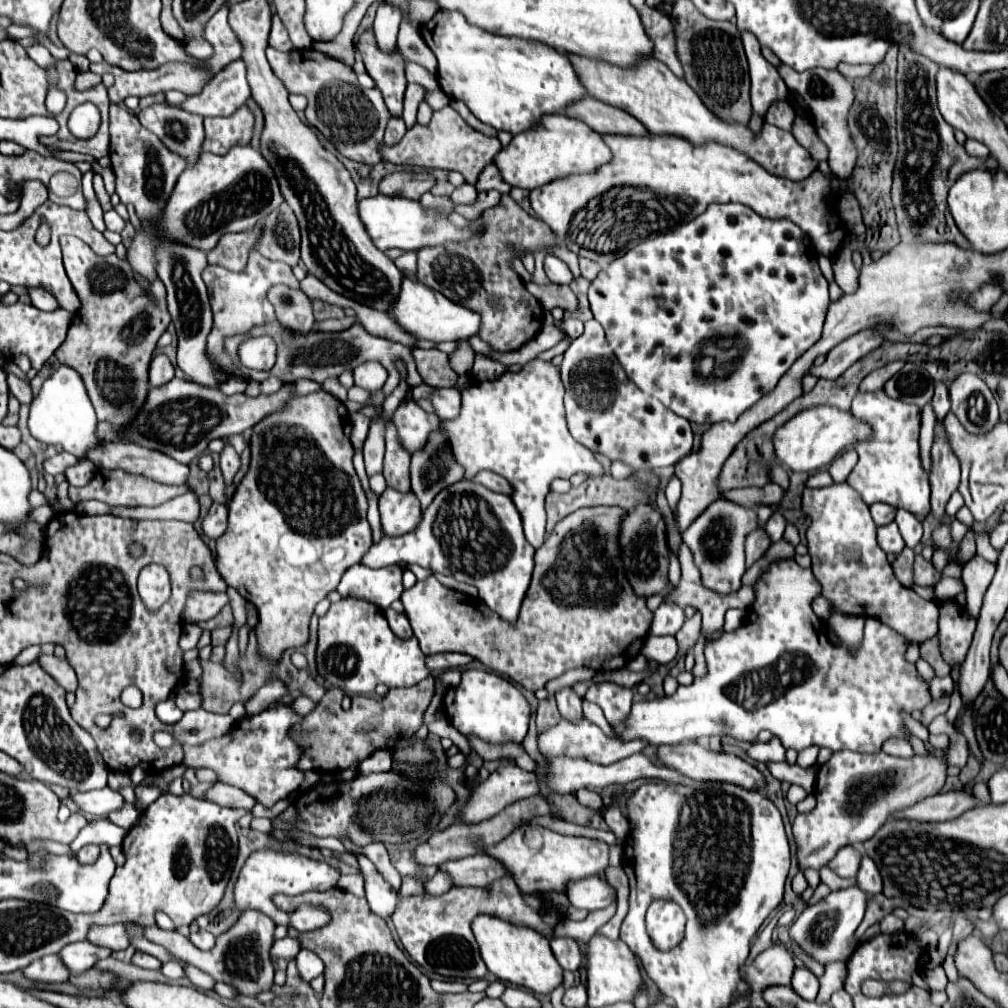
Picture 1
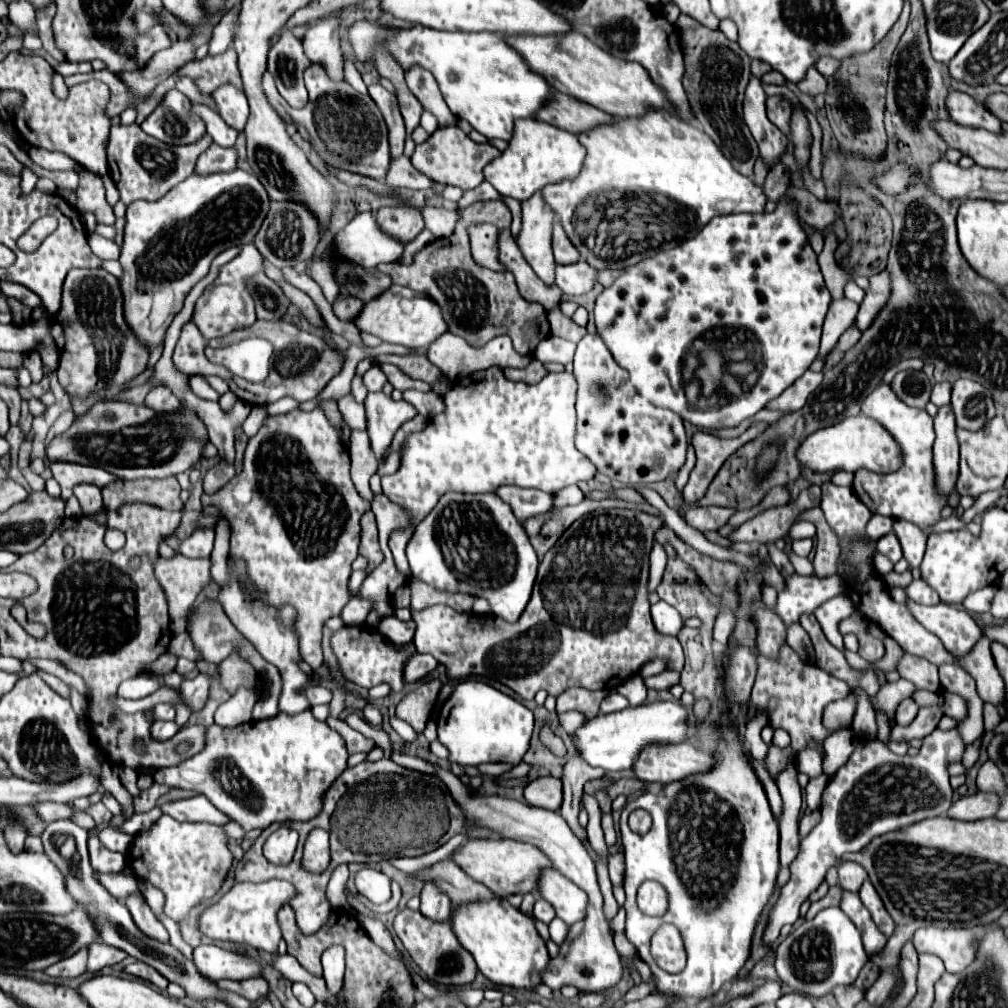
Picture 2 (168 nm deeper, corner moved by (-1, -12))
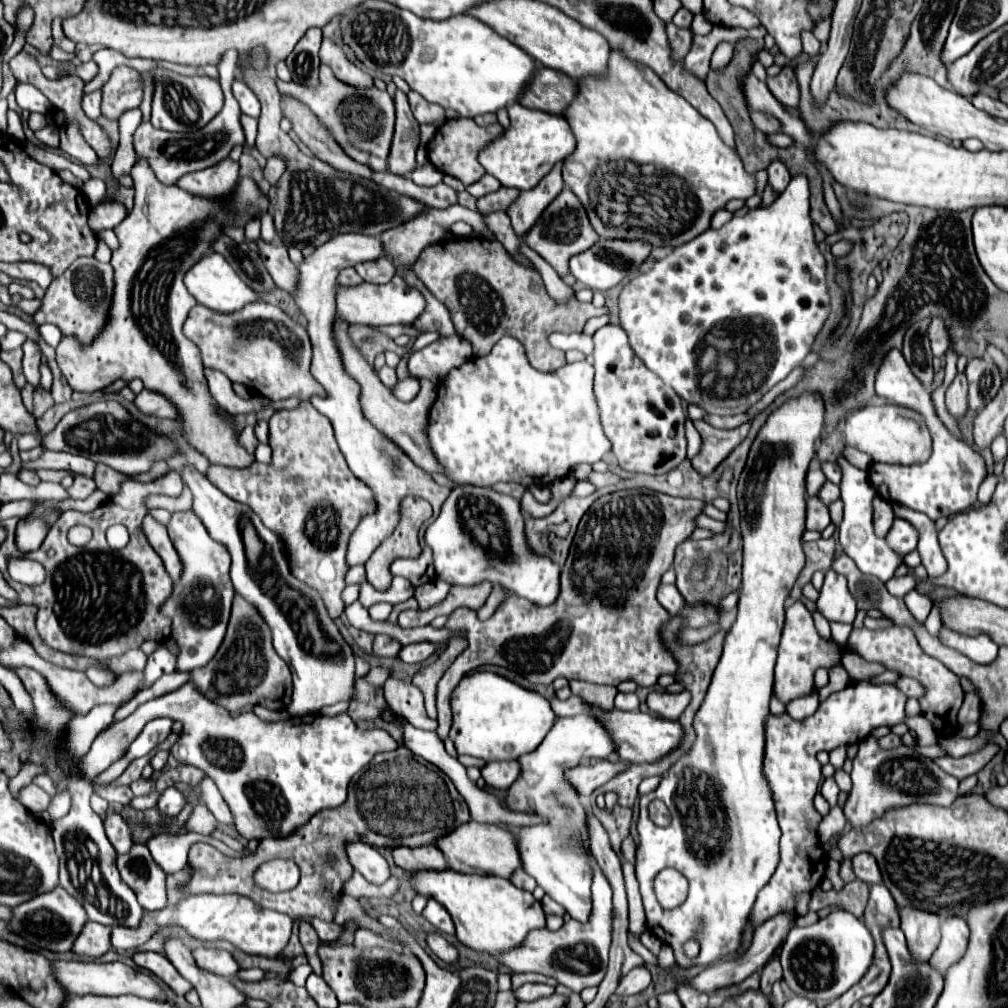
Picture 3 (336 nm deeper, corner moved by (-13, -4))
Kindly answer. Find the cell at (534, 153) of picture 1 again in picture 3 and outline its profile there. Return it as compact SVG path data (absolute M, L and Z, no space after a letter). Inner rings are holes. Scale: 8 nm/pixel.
M518 102L510 104L508 116L510 128L502 134L502 138L494 140L492 144L488 144L486 150L482 150L478 162L488 174L496 176L502 186L532 190L554 168L554 164L566 160L566 156L574 152L576 136L564 116L554 116L542 110L530 110Z

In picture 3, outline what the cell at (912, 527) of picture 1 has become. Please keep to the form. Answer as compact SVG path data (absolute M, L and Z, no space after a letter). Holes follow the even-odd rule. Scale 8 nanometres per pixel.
M892 504L894 514L898 518L908 520L916 530L918 530L918 552L922 558L924 568L928 570L928 576L940 576L946 570L946 560L942 556L942 550L938 546L938 530L936 530L936 522L930 520L926 514L922 512L914 512L902 504Z

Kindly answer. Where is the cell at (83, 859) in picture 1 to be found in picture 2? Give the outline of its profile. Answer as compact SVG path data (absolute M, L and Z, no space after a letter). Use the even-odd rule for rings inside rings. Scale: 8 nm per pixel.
M98 836L88 838L88 850L90 850L90 862L96 872L120 872L126 866L126 858L120 852L110 852L102 846Z

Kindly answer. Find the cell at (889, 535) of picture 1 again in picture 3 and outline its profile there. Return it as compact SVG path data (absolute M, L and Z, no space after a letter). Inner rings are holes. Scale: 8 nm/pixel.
M896 518L888 536L886 536L886 542L890 544L892 550L896 550L900 556L906 556L908 552L916 550L916 544L918 544L918 532L916 528L902 520L902 518Z

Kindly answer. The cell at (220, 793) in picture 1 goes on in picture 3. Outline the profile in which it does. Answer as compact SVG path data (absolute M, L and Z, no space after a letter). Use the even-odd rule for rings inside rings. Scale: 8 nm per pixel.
M174 786L166 788L164 794L162 794L160 800L158 800L158 808L160 808L160 814L162 814L164 818L174 818L174 816L178 816L178 814L184 810L186 804L188 804L188 798L186 798L178 788L174 788Z

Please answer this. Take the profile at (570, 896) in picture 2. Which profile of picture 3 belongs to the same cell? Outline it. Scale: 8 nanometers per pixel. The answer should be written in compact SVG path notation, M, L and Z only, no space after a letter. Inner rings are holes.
M592 714L558 718L544 738L544 742L530 754L522 756L518 762L522 766L522 776L510 786L506 794L506 804L512 810L530 810L540 816L550 816L548 826L532 828L510 828L518 838L518 848L522 856L522 868L544 888L544 892L566 908L566 912L578 920L586 922L592 910L590 896L590 868L586 850L589 850L586 817L588 811L580 804L576 792L562 780L566 768L578 766L580 758L602 758L606 760L616 752L616 744Z

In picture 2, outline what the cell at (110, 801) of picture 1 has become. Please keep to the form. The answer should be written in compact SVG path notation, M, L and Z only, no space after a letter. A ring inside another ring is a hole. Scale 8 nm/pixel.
M38 802L38 804L32 804L32 810L44 822L70 818L70 814L72 814L72 808L68 804L58 804L58 802Z

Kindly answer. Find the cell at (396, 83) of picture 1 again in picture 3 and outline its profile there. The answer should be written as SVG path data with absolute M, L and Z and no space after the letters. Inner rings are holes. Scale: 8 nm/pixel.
M396 90L396 132L392 140L392 150L388 156L388 170L400 176L410 174L416 168L416 148L420 144L420 124L412 116L406 94Z

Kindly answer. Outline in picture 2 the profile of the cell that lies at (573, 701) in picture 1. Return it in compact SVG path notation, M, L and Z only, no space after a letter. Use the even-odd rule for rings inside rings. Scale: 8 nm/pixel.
M574 752L574 758L564 766L564 776L562 776L562 782L564 782L564 802L562 802L560 814L570 824L572 832L582 842L586 842L586 828L582 828L580 822L578 822L578 812L580 812L580 802L582 802L582 786L590 778L602 778L602 776L604 776L604 772L596 770L596 768L590 768L578 756L578 752Z

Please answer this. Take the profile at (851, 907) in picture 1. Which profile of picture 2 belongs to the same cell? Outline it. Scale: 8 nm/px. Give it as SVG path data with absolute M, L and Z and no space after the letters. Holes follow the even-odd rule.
M826 908L816 918L804 920L790 932L786 940L778 944L774 968L778 980L790 986L794 992L810 998L820 998L828 996L836 986L852 984L866 962L868 956L856 926L840 908Z

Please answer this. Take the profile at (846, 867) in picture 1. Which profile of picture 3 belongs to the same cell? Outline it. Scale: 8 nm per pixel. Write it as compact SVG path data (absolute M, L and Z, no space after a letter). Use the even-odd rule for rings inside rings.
M858 854L858 856L854 856L852 858L852 870L854 870L856 878L862 880L862 882L866 882L866 884L882 882L878 864L876 864L874 856L870 856L870 854Z

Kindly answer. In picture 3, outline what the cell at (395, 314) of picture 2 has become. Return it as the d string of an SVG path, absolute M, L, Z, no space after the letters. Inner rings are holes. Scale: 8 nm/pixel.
M394 276L388 284L360 284L360 286L338 286L336 298L336 316L350 324L372 324L372 326L386 326L386 324L404 324L414 326L418 316L426 310L426 300L420 290L406 284L400 276Z

